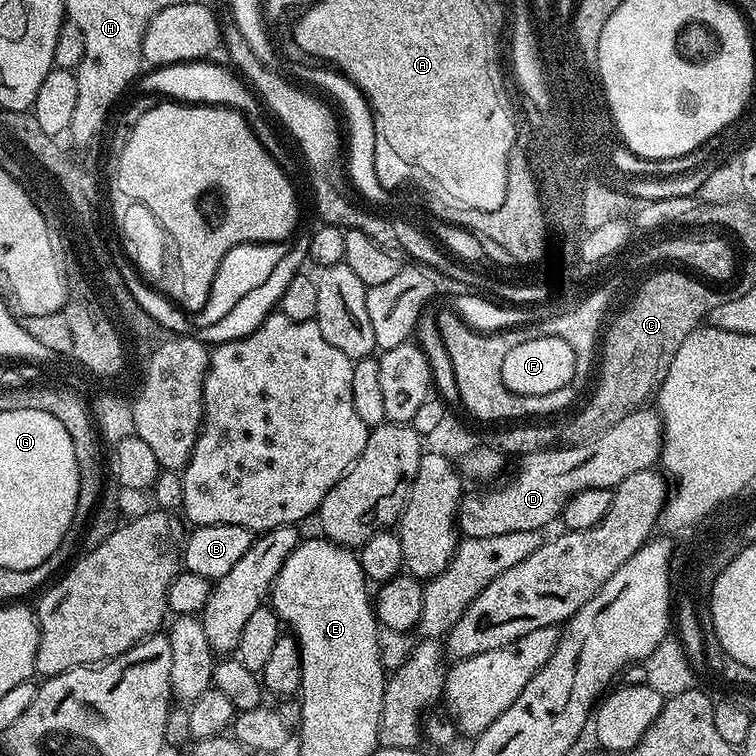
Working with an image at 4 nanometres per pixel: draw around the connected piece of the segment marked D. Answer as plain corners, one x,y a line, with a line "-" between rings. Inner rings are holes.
645,406
626,414
622,422
614,422
614,426
586,444
545,447
521,455
516,473
505,484
480,486
477,492
465,491
460,498
459,531
465,537
474,538
518,531
540,532
563,513
566,502
574,498
574,494
591,488
617,488
622,478
652,468
659,461
662,445
664,426
660,423
660,413

